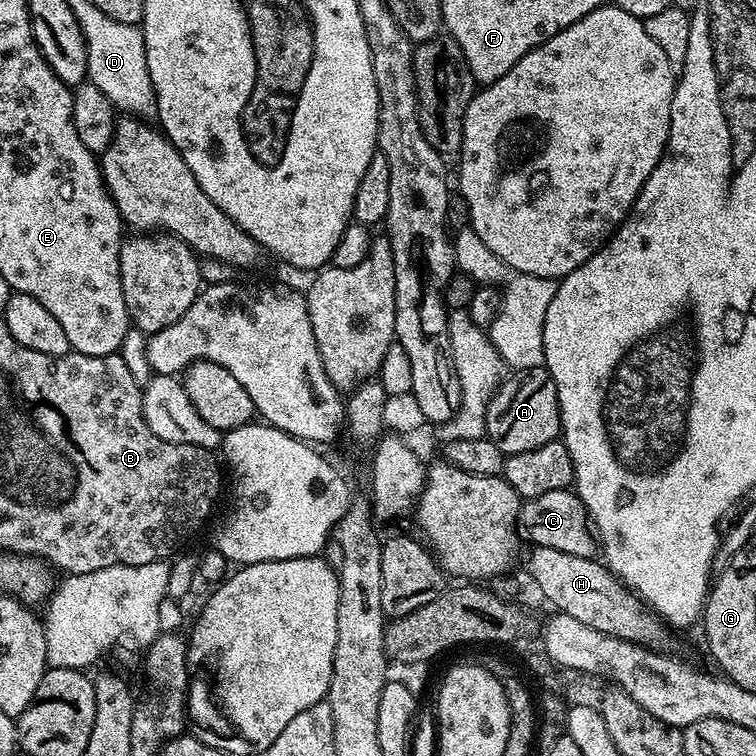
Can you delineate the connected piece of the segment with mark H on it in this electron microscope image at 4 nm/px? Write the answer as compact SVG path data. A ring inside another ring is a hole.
M550 546L533 547L531 551L528 556L528 572L532 575L537 590L553 604L556 612L570 618L578 618L578 622L585 626L594 626L594 630L602 630L602 634L610 634L619 640L629 640L631 644L643 644L653 650L661 647L665 625L651 611L646 610L645 605L612 575L599 559L587 560L574 554L562 554L562 550L554 550Z

